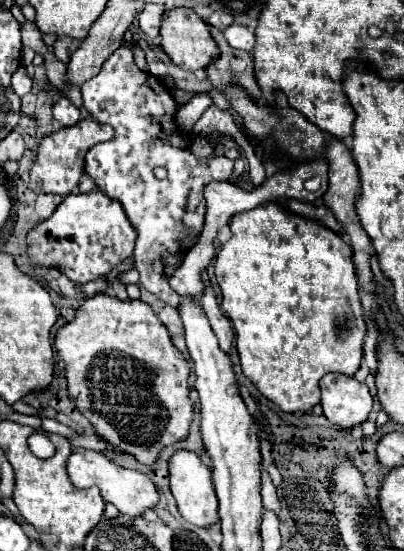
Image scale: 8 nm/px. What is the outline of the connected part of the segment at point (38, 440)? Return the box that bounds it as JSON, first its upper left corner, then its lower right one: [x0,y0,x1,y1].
[29,432,55,458]

